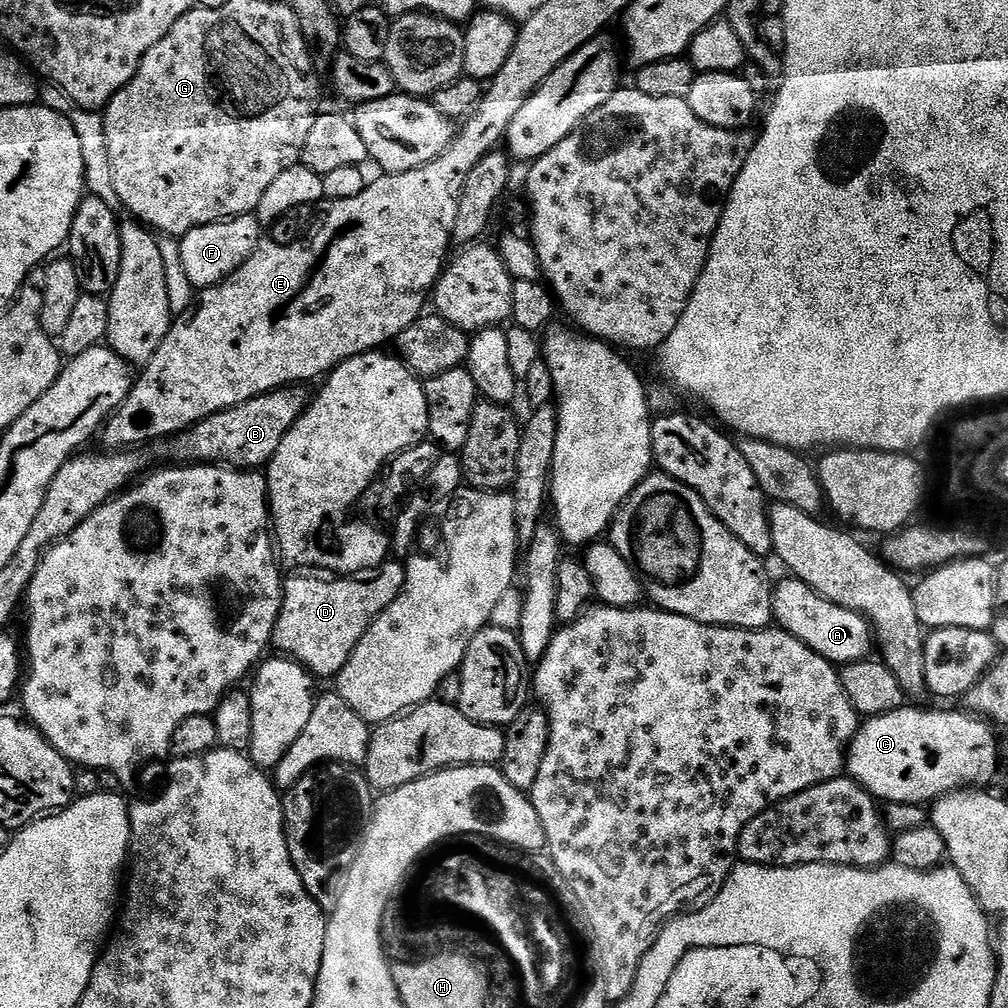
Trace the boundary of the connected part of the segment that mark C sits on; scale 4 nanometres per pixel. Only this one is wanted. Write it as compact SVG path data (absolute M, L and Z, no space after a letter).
M905 706L861 723L848 745L846 772L884 804L931 805L957 790L988 786L1000 768L997 729L967 711L927 712Z

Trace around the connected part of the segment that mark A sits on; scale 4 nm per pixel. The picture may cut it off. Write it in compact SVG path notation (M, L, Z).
M787 578L772 590L772 615L775 623L789 632L798 642L810 646L822 658L837 666L863 660L874 648L872 625L854 610L846 610L826 598L822 598L810 586L795 578Z

